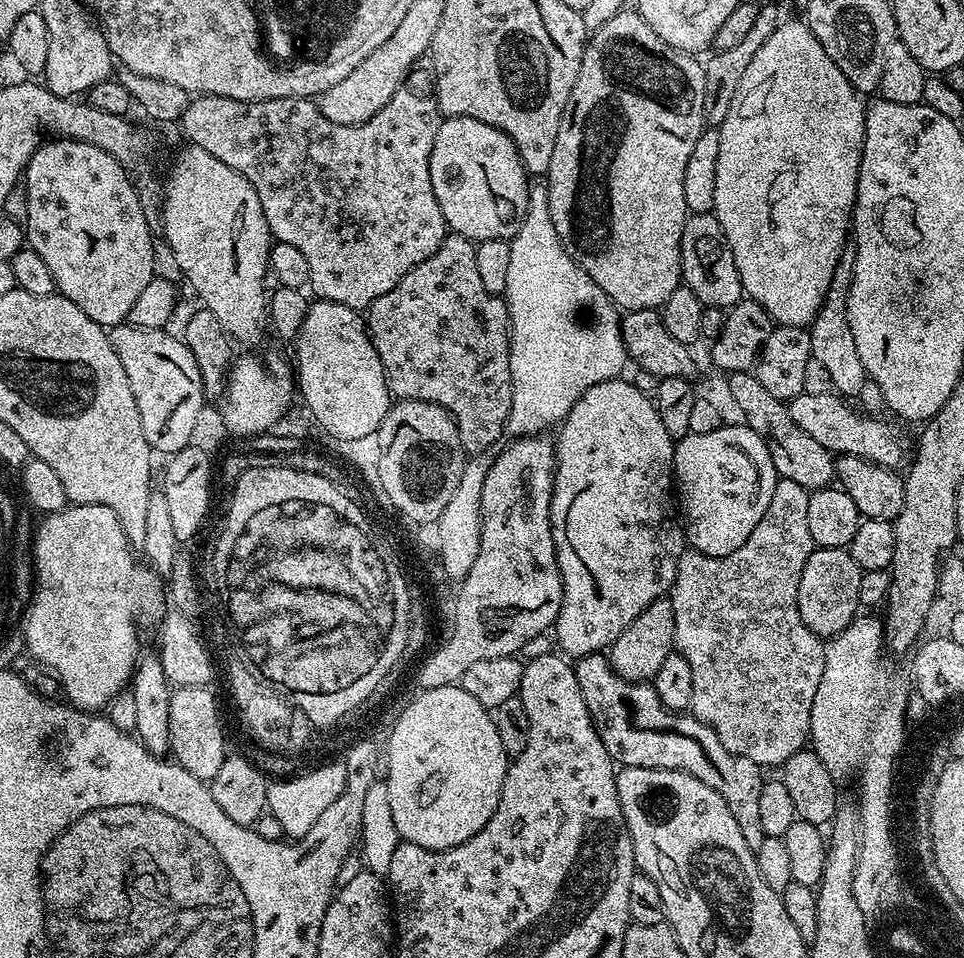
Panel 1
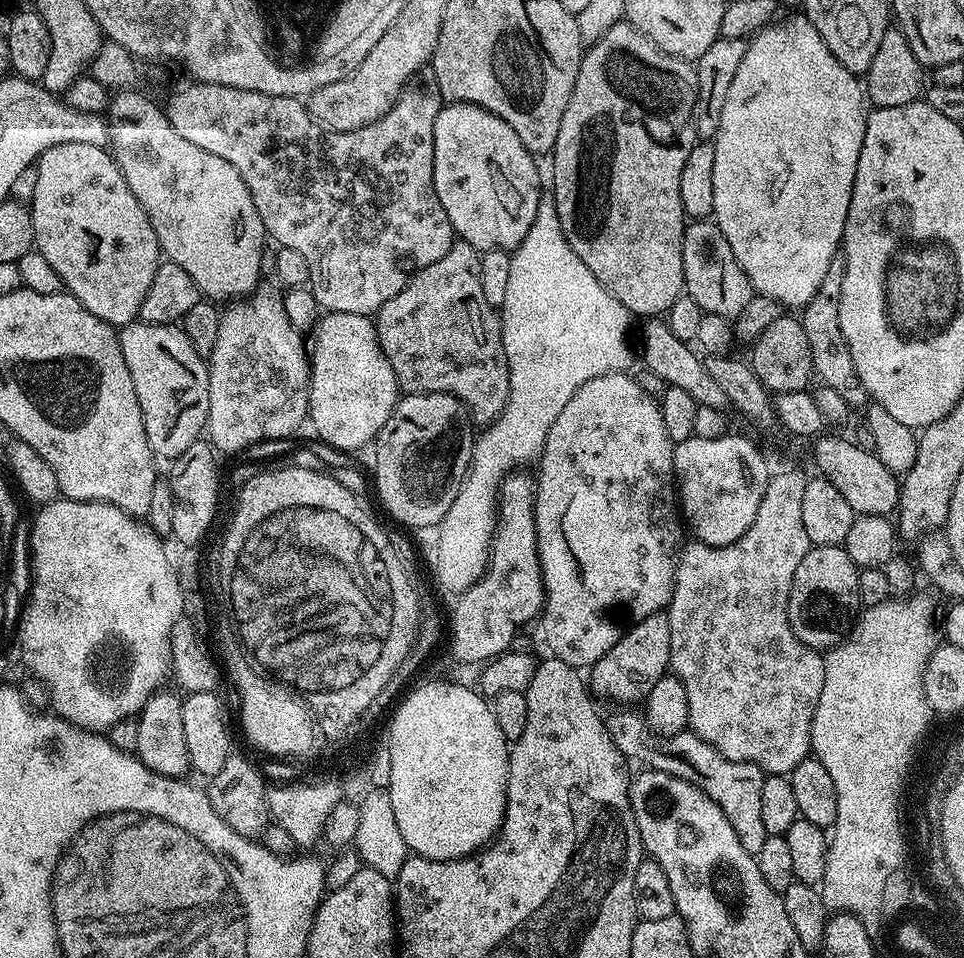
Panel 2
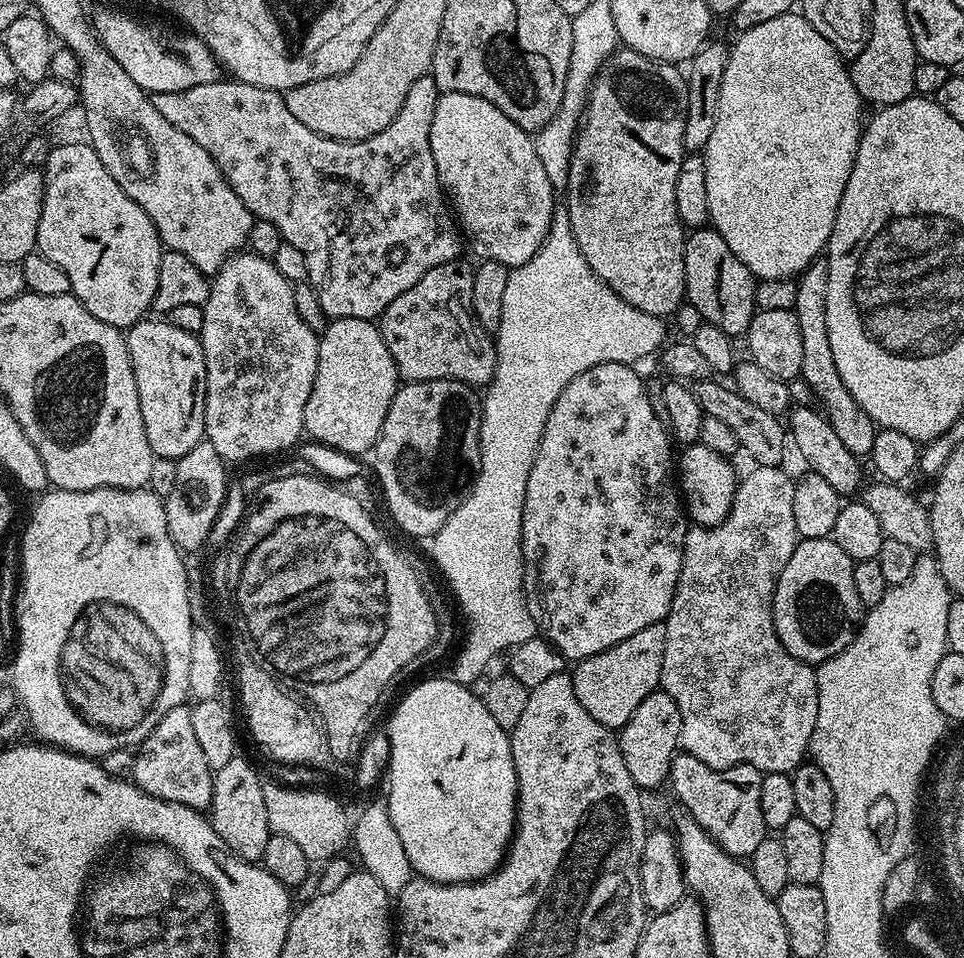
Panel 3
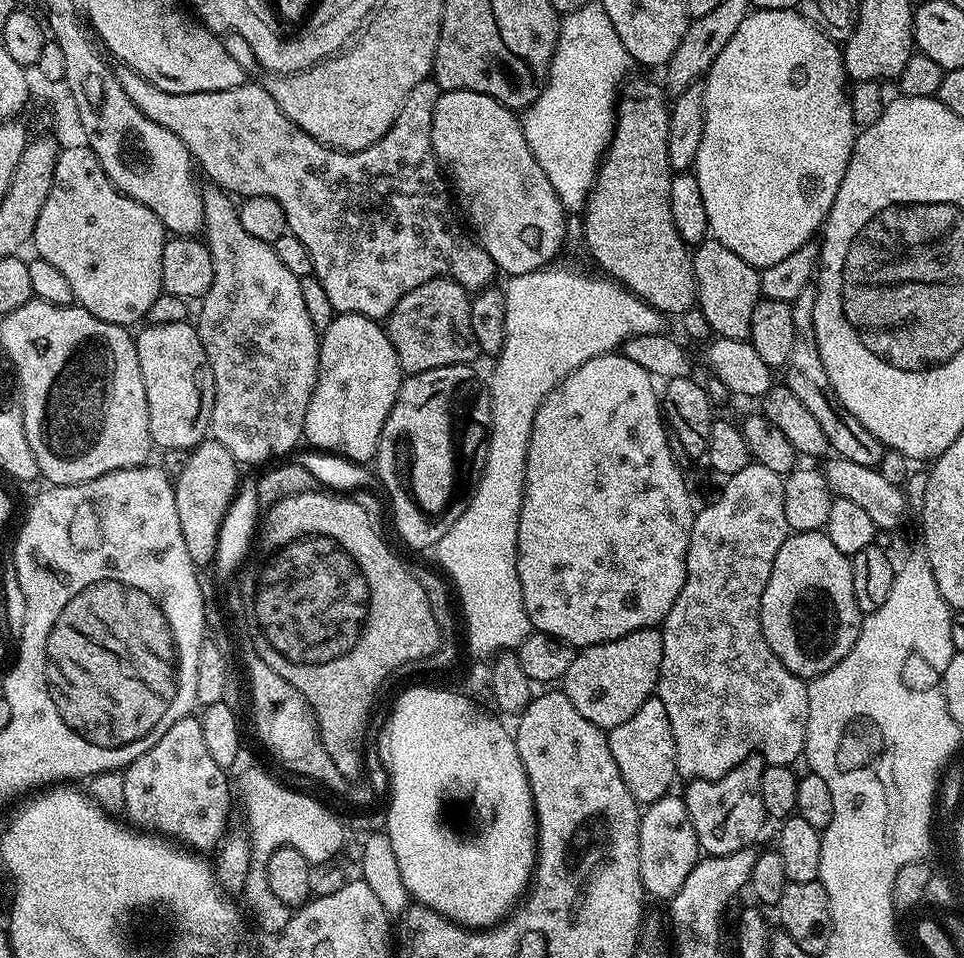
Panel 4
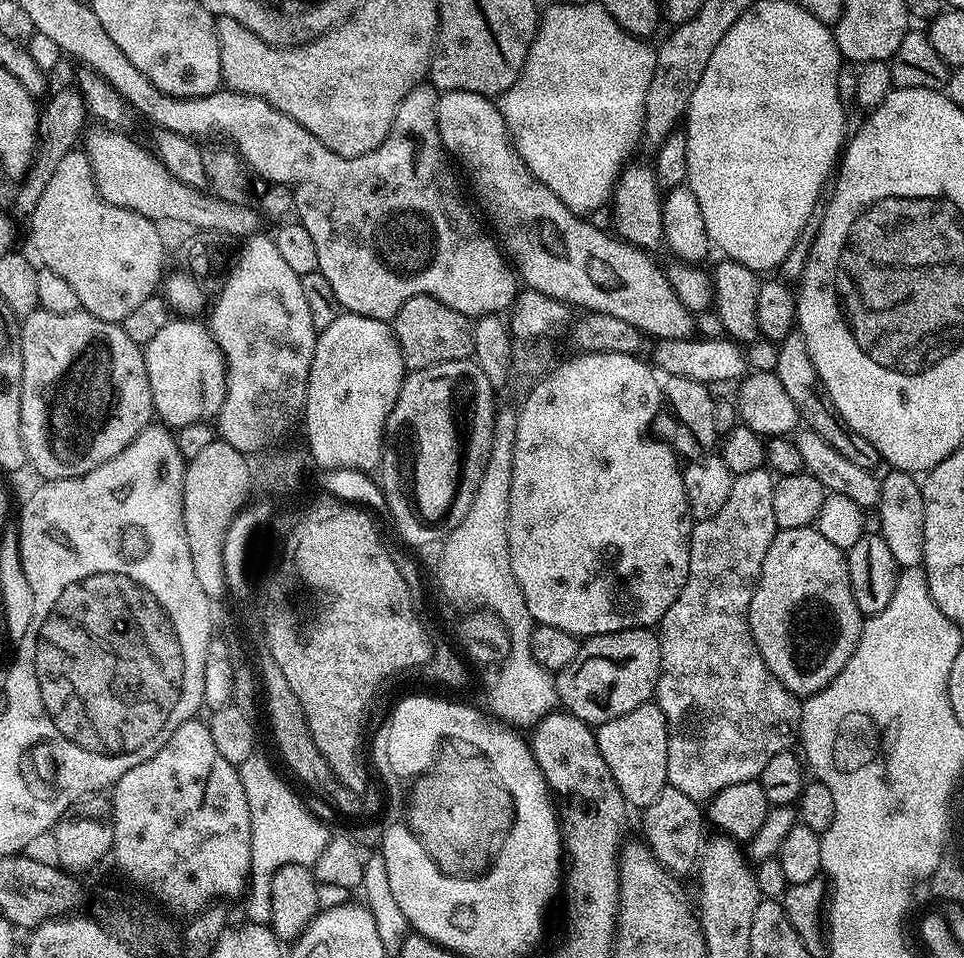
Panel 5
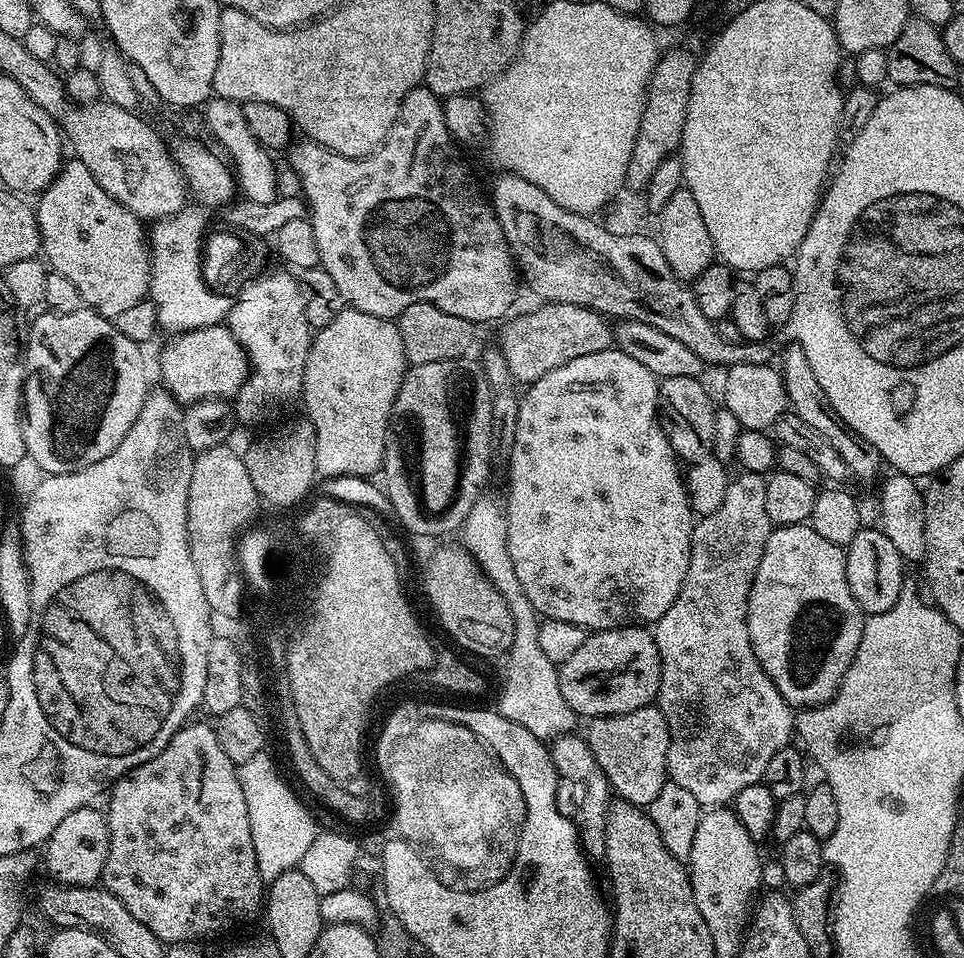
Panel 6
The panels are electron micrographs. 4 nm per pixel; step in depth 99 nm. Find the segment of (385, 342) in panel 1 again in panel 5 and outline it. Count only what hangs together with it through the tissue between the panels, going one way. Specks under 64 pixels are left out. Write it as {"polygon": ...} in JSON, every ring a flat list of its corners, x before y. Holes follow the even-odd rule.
{"polygon":[[433,296,410,298,410,302,406,302,394,318,396,341,405,369,417,372,442,362,469,359,474,350,472,325,473,321,469,317,458,314,458,310,446,306,438,298]]}

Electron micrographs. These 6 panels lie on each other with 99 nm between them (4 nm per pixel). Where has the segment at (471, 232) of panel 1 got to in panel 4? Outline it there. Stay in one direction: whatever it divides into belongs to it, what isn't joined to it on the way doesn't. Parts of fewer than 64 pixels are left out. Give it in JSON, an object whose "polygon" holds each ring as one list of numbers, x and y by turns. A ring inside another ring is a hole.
{"polygon":[[461,88,457,92,441,91,434,106,432,149,458,201,459,211,464,211,472,219,471,231,476,243,484,247,486,254,490,254,497,269,503,275,505,272,505,277,530,274,539,268,549,267,555,261,552,259,564,244,566,213,554,186,550,186,550,178,546,178,542,166,538,166,524,137,521,117,513,109,486,94]]}

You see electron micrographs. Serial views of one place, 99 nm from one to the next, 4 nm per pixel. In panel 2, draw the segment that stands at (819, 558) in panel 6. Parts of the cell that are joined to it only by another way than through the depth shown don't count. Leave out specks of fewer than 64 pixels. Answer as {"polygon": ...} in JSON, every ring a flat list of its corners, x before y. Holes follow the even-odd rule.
{"polygon":[[841,545,809,547,806,558,802,558,798,570,794,570,788,599,790,626,802,643,817,650,844,643,862,608,858,598,859,577,860,569]]}

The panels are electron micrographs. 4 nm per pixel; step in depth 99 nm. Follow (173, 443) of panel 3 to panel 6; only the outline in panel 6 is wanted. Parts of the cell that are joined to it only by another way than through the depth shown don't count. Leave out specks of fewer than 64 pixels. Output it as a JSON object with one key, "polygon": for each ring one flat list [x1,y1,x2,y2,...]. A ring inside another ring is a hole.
{"polygon":[[219,323,198,330,181,332,173,335,169,340,172,341,160,352,160,376,164,379,163,387,171,392,178,403,182,406,189,406,202,400,235,397,236,391,243,386,244,380,249,374,250,365,248,356,228,327]]}

